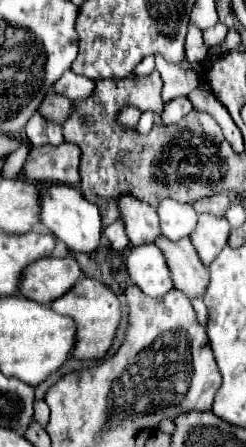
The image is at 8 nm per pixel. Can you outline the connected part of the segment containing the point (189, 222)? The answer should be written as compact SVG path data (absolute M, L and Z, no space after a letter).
M159 198L155 204L155 212L159 216L161 234L169 240L179 240L181 236L189 236L197 224L197 214L189 204L177 202L173 198Z

